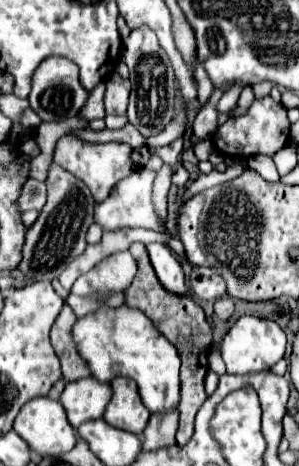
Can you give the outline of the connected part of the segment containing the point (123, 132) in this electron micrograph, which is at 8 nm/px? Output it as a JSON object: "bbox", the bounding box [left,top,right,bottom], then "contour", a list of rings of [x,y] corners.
{"bbox":[73,124,145,148],"contour":[[[127,124],[121,130],[101,130],[101,132],[95,132],[95,130],[87,128],[87,130],[77,130],[73,134],[83,138],[83,140],[87,140],[87,142],[127,142],[127,144],[133,144],[133,148],[145,146],[145,138],[131,124]]]}

